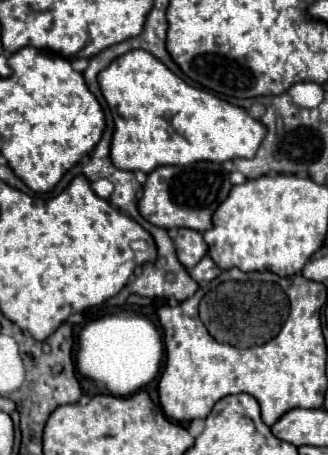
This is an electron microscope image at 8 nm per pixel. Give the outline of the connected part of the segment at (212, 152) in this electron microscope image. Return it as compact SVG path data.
M133 49L117 57L101 75L101 91L107 99L115 121L115 133L111 141L111 161L117 169L135 171L141 169L151 173L161 165L189 165L197 161L215 161L223 163L237 157L255 157L257 147L261 145L267 127L253 119L243 107L235 107L207 91L187 85L181 77L171 73L155 55L143 49Z

